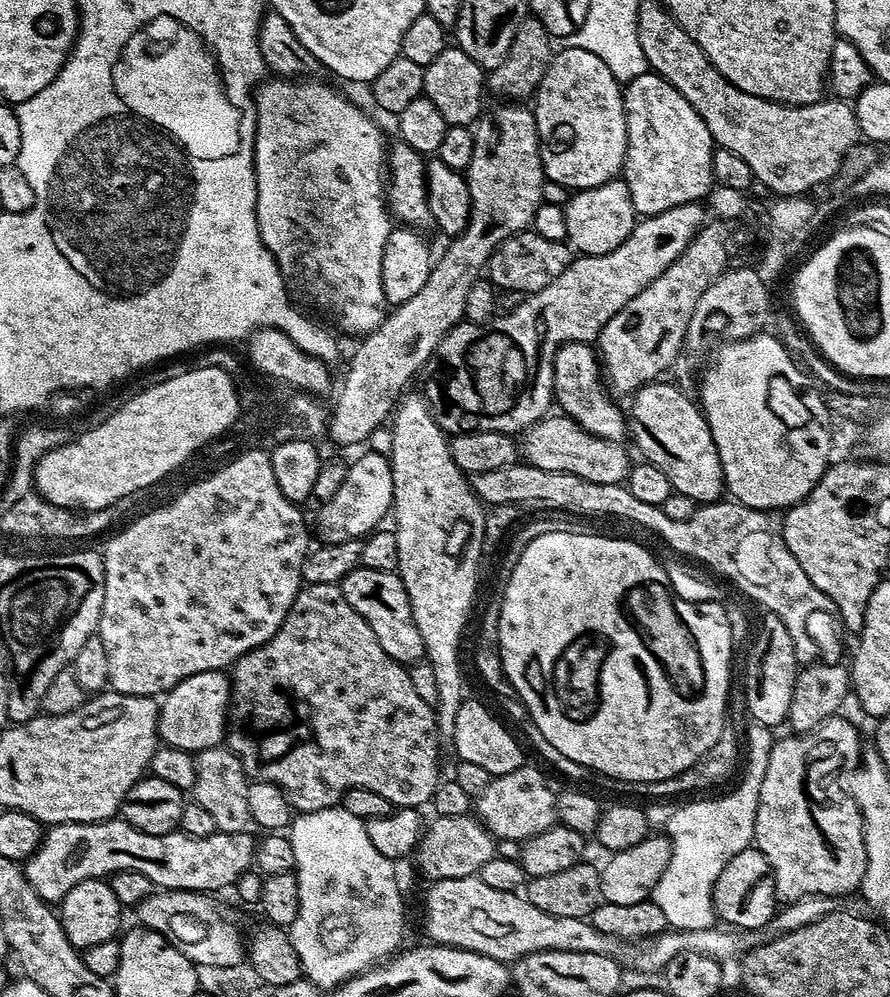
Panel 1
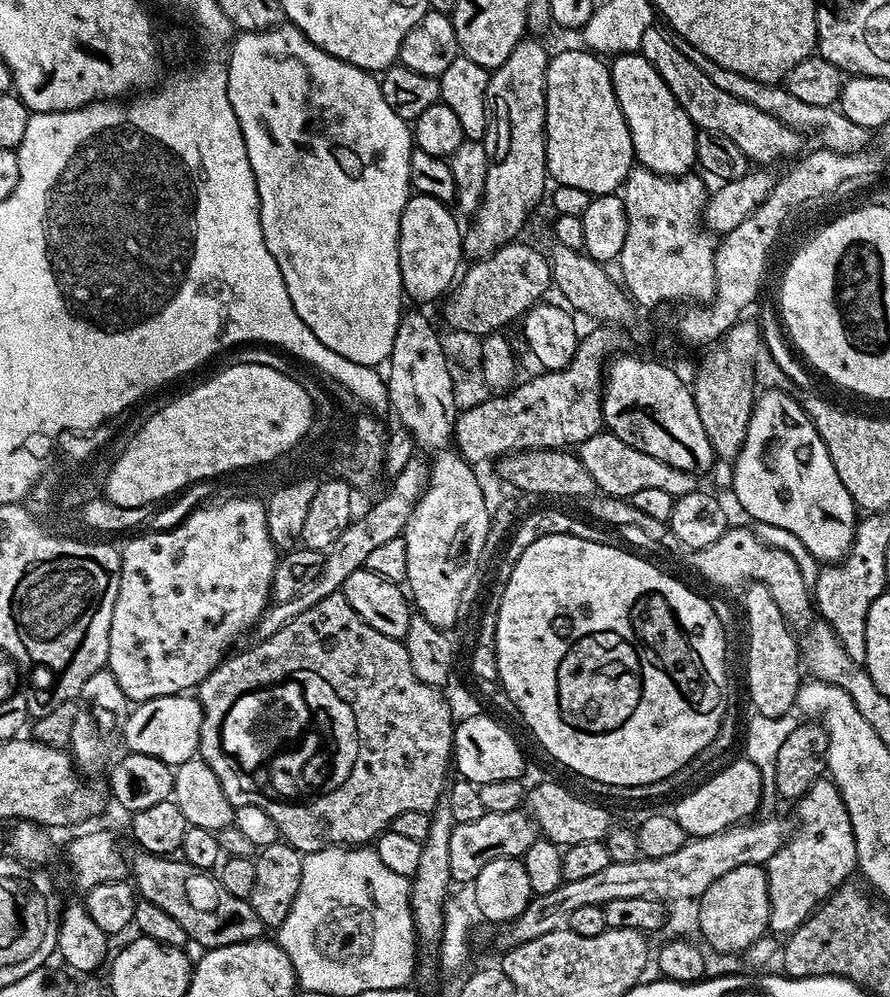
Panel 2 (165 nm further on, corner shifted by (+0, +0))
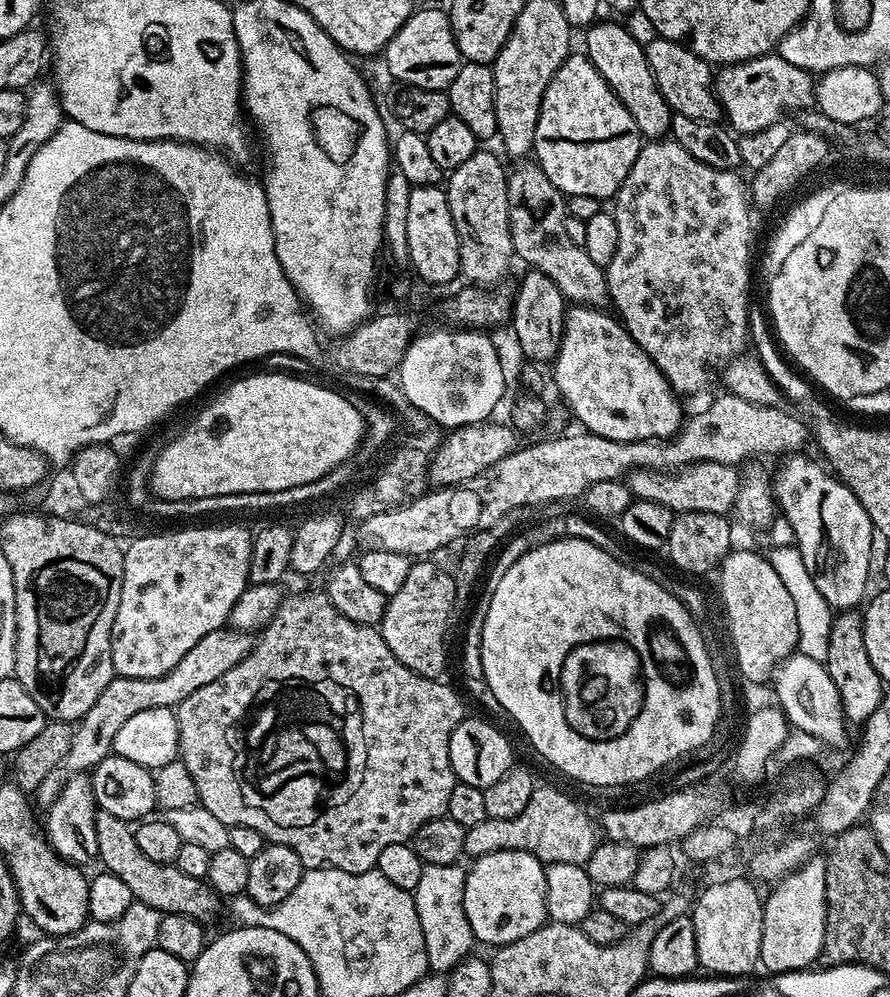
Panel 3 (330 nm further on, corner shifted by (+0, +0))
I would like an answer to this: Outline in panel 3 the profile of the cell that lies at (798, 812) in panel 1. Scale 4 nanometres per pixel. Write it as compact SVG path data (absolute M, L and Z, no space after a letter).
M813 855L801 868L795 868L771 889L764 900L762 914L762 946L760 964L771 974L788 973L811 969L820 959L820 951L826 938L826 859L823 855Z

